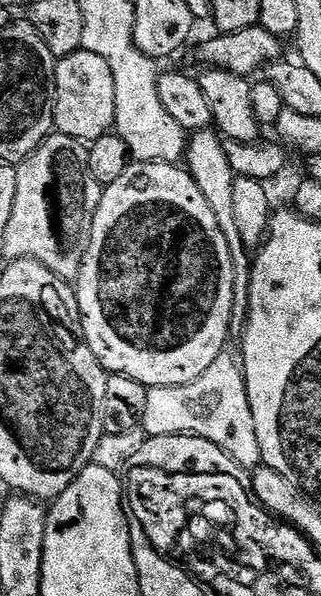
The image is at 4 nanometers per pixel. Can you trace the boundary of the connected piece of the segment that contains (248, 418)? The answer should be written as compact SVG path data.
M223 351L193 382L185 386L165 386L147 389L145 414L141 425L148 437L200 436L225 450L244 470L254 470L263 464L261 442L257 442L257 426L249 406L247 380L243 377L240 361Z

